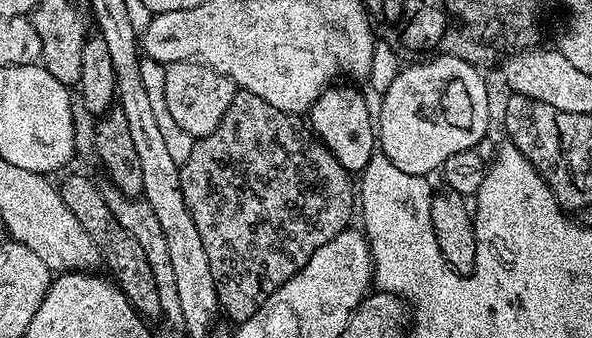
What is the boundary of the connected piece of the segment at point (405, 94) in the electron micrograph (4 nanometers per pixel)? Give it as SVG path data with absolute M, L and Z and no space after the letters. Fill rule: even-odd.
M434 55L419 61L422 61L419 65L402 69L391 79L382 97L382 110L376 113L376 141L380 152L400 167L400 171L408 171L413 177L426 177L433 169L441 170L448 155L481 146L490 129L490 93L485 79L478 74L479 66L470 65L464 59Z

